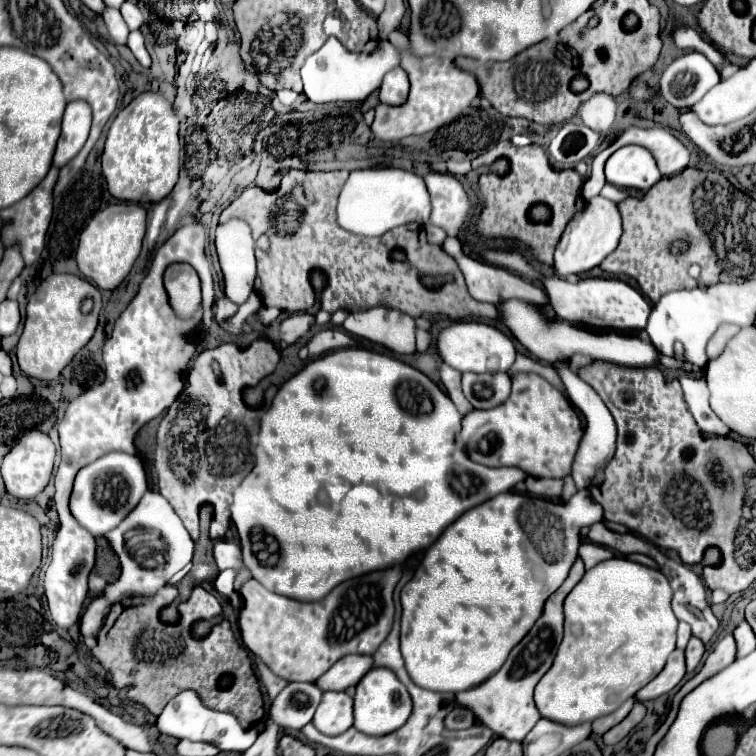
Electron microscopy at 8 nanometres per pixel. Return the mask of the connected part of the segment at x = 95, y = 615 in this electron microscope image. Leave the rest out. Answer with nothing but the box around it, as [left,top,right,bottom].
[80,597,112,637]

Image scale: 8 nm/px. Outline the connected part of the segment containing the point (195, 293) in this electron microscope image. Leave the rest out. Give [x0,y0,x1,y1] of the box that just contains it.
[164,263,200,319]

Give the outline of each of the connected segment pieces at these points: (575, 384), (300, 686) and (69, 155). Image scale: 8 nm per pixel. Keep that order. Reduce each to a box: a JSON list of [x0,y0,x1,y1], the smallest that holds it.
[[552,361,616,489],[270,683,322,731],[52,101,92,167]]

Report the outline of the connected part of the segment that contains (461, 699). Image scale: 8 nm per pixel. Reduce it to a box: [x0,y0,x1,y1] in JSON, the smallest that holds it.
[456,559,584,741]

